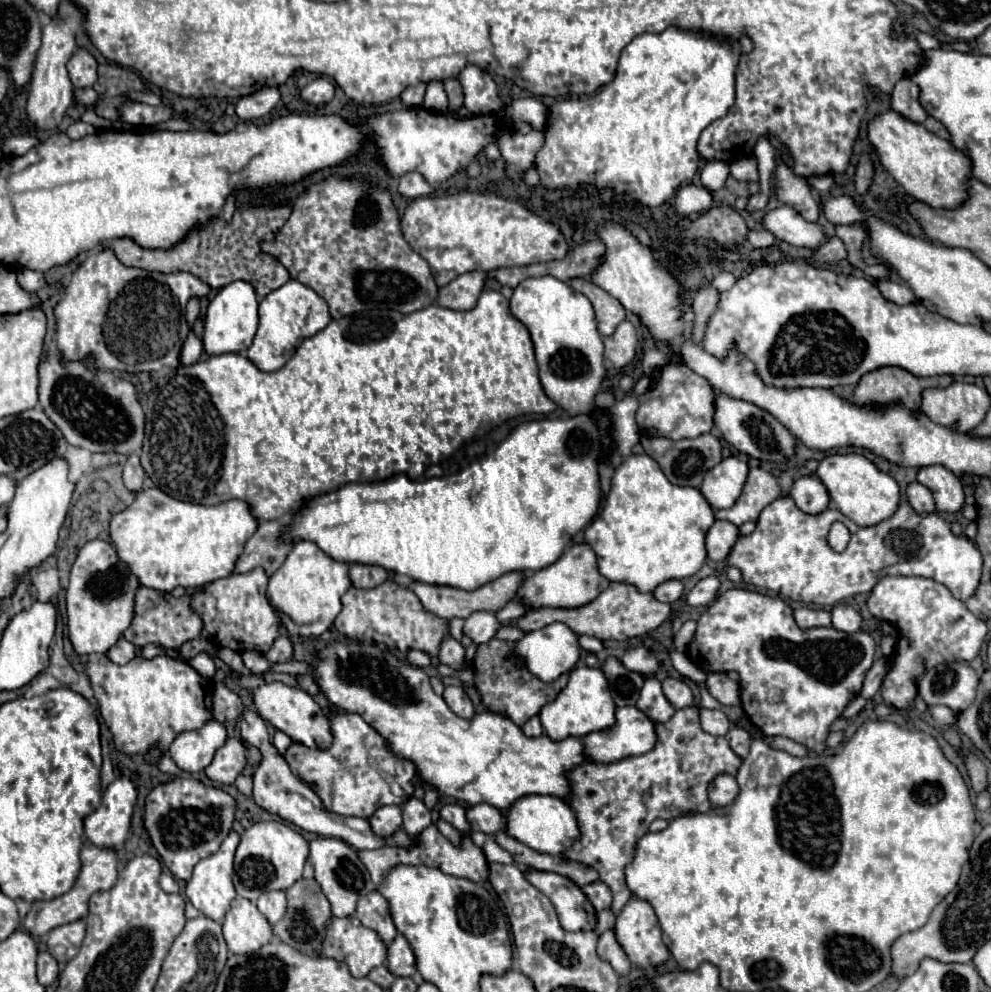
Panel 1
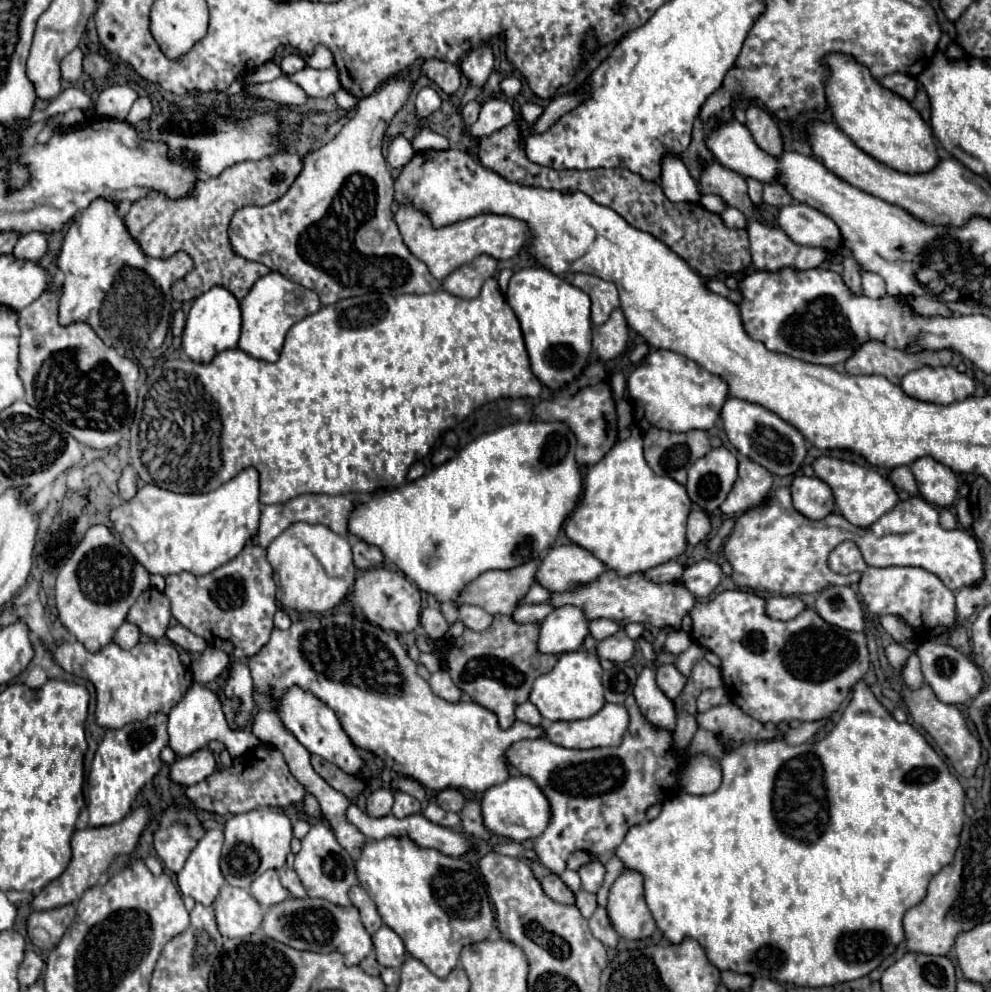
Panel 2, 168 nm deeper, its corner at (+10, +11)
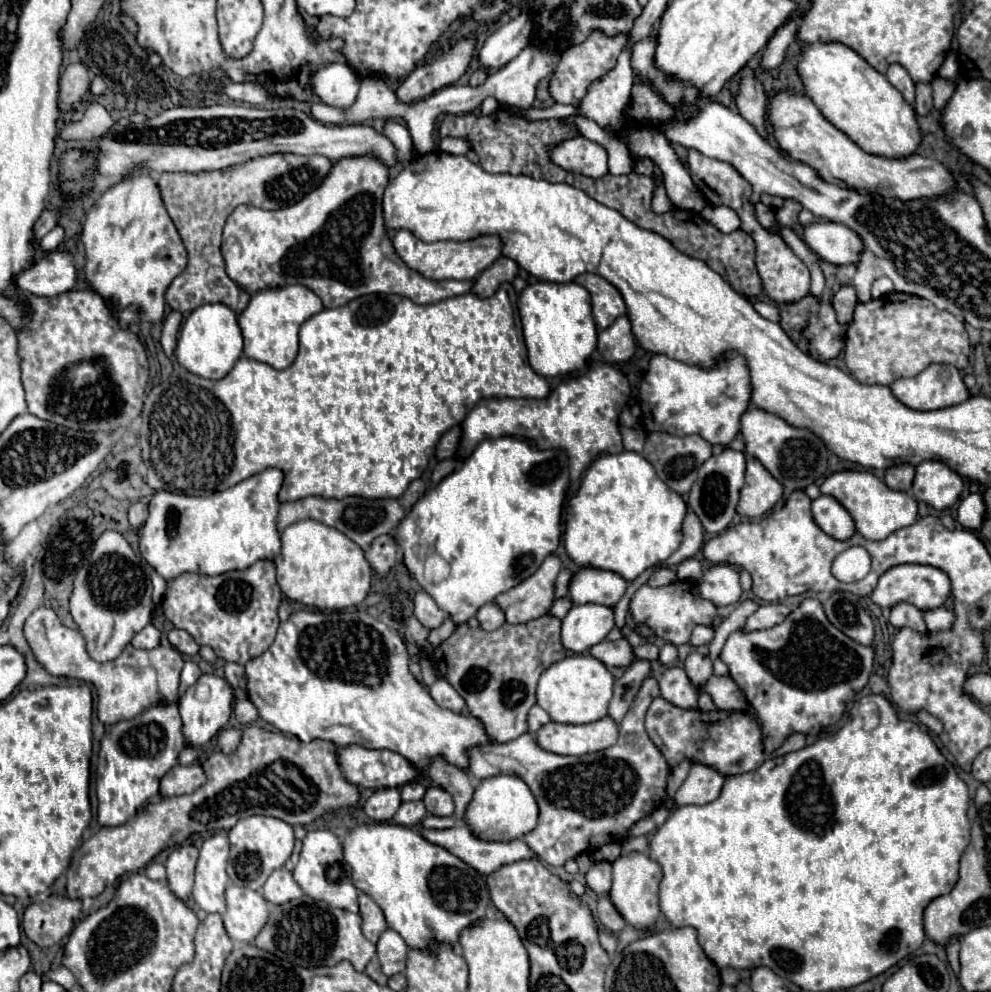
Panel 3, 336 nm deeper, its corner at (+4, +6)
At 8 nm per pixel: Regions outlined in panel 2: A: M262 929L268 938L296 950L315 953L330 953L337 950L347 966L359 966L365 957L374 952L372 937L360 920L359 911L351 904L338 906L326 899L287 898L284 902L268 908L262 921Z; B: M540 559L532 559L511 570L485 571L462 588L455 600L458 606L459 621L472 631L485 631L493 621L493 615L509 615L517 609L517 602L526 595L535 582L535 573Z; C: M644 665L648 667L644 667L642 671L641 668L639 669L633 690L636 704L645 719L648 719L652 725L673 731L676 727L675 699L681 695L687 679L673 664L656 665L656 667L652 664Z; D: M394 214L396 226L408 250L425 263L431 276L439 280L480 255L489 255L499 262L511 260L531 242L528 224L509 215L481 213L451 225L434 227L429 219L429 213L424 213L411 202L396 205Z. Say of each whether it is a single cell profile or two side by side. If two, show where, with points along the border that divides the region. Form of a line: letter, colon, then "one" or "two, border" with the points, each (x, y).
A: one
B: two, border (458, 606), (463, 603), (476, 604), (487, 610), (492, 616)
C: two, border (656, 667), (654, 670), (655, 683), (674, 702)
D: one

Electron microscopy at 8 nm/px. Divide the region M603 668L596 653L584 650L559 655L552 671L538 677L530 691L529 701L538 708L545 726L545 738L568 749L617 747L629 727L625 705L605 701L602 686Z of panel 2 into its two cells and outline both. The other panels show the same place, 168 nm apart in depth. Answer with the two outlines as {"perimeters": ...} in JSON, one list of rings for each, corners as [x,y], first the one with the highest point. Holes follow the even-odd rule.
{"perimeters":[[[[584,650],[559,655],[552,671],[538,677],[530,691],[529,701],[538,708],[544,723],[588,719],[604,707],[606,701],[602,686],[603,668],[596,653]]],[[[606,702],[588,719],[547,722],[544,726],[548,741],[568,749],[617,747],[628,731],[629,714],[625,705]]]]}

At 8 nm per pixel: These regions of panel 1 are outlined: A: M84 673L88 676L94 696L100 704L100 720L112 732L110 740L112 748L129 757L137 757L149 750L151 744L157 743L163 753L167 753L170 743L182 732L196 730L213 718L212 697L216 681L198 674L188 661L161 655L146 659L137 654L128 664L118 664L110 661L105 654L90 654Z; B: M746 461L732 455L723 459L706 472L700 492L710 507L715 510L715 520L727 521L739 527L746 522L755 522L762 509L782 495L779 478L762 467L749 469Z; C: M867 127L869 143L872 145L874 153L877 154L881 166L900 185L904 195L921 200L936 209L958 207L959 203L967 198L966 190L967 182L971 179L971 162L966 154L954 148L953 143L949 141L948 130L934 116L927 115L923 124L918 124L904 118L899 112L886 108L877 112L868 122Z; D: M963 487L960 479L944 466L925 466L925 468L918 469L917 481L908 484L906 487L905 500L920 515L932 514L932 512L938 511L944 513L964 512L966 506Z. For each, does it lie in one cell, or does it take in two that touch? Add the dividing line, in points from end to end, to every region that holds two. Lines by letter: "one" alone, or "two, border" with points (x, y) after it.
A: one
B: two, border (749, 469), (739, 496), (733, 504), (730, 507), (715, 510)
C: two, border (922, 124), (938, 136), (948, 140)
D: two, border (917, 481), (930, 491), (937, 511)

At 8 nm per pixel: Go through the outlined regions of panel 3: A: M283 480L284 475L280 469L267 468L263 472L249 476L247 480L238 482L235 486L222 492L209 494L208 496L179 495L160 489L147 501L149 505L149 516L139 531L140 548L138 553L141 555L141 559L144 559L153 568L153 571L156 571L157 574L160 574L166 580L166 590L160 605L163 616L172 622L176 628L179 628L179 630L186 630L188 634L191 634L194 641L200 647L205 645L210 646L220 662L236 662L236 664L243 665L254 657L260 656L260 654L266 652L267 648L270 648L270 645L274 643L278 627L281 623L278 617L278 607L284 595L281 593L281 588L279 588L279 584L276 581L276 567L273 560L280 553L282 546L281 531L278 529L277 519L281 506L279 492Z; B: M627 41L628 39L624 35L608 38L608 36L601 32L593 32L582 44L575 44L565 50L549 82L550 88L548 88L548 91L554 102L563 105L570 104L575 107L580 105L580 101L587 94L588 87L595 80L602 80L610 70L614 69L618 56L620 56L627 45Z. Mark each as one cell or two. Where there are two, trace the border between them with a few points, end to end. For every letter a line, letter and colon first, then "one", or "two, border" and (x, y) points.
A: two, border (272, 560), (260, 559), (244, 569), (234, 569), (217, 575), (184, 571), (166, 580)
B: one

